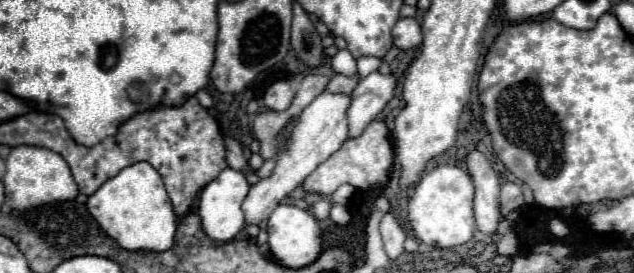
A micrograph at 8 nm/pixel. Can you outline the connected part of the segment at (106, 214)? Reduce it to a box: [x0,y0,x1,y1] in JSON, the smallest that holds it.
[87,162,177,252]

